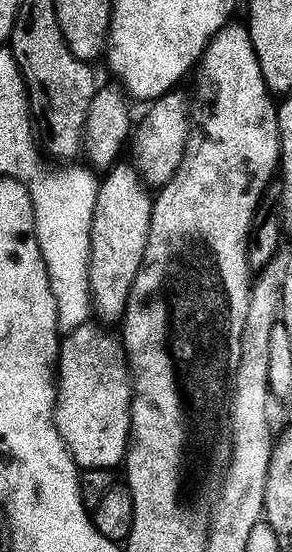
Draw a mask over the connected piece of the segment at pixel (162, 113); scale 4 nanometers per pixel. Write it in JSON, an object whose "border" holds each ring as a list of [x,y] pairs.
{"border":[[[174,88],[167,94],[148,103],[149,111],[136,123],[131,134],[131,161],[142,182],[150,188],[164,186],[171,176],[175,176],[175,168],[179,168],[179,160],[183,160],[183,152],[187,144],[187,136],[191,125],[191,102],[180,94],[180,89]]]}

